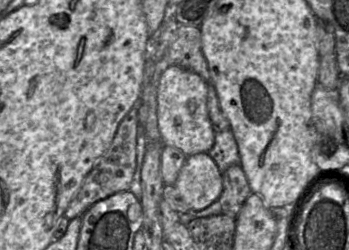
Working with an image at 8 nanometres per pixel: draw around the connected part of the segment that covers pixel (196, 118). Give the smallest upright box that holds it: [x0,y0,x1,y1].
[157,65,215,156]

